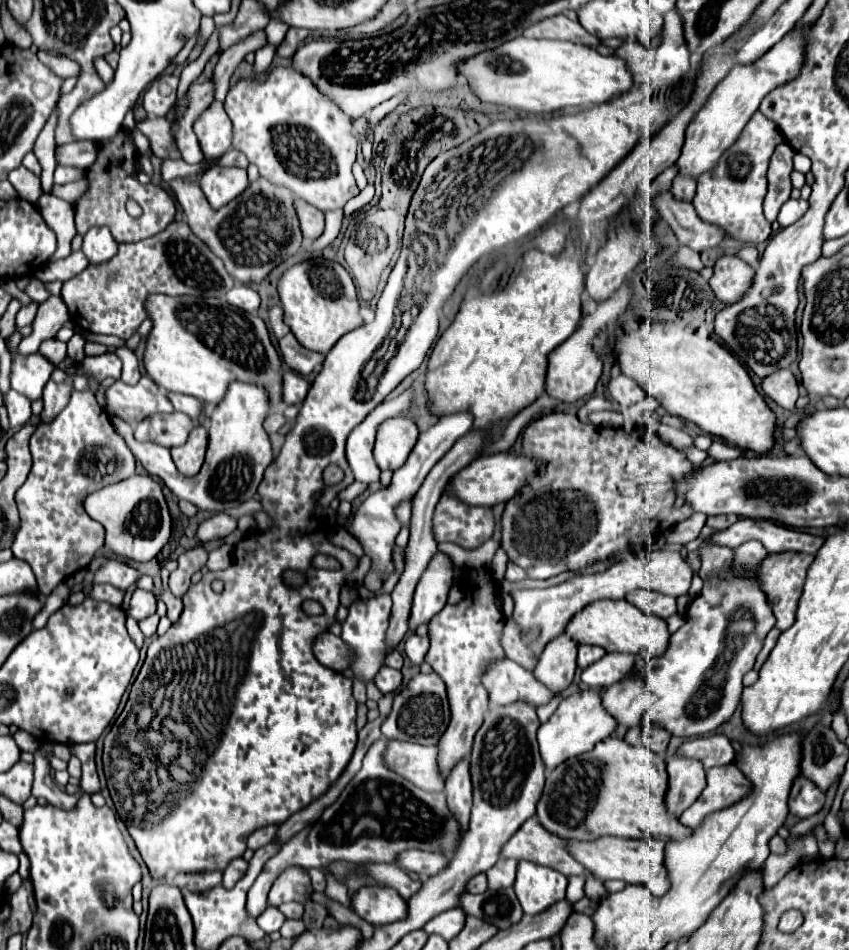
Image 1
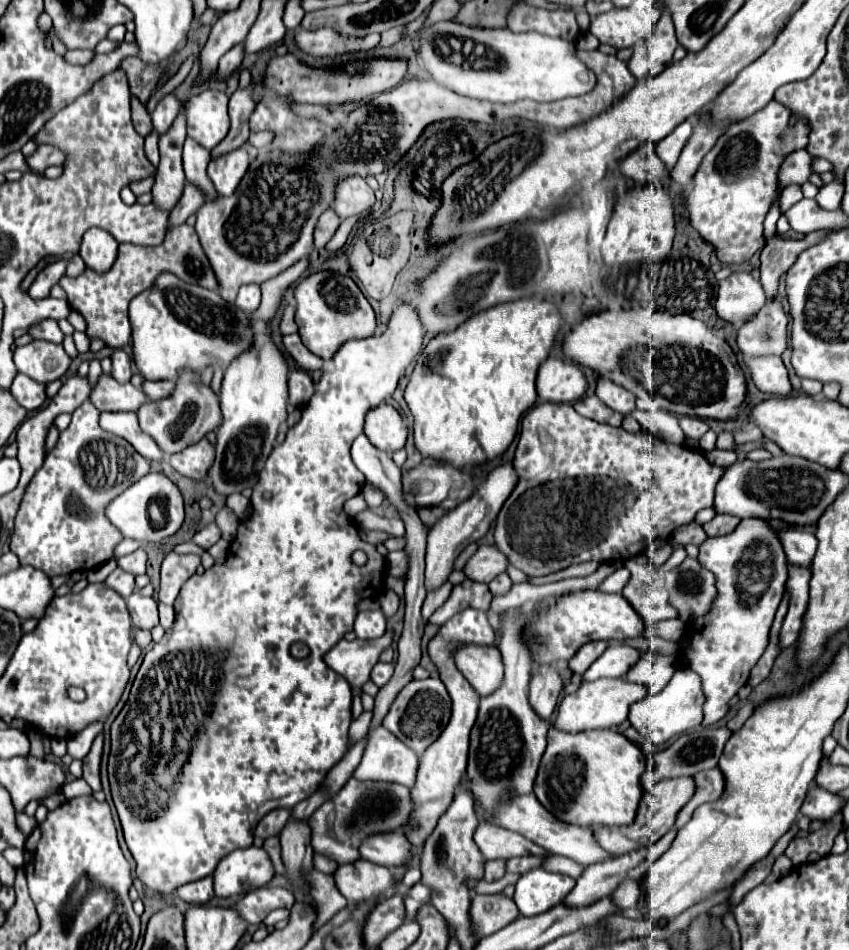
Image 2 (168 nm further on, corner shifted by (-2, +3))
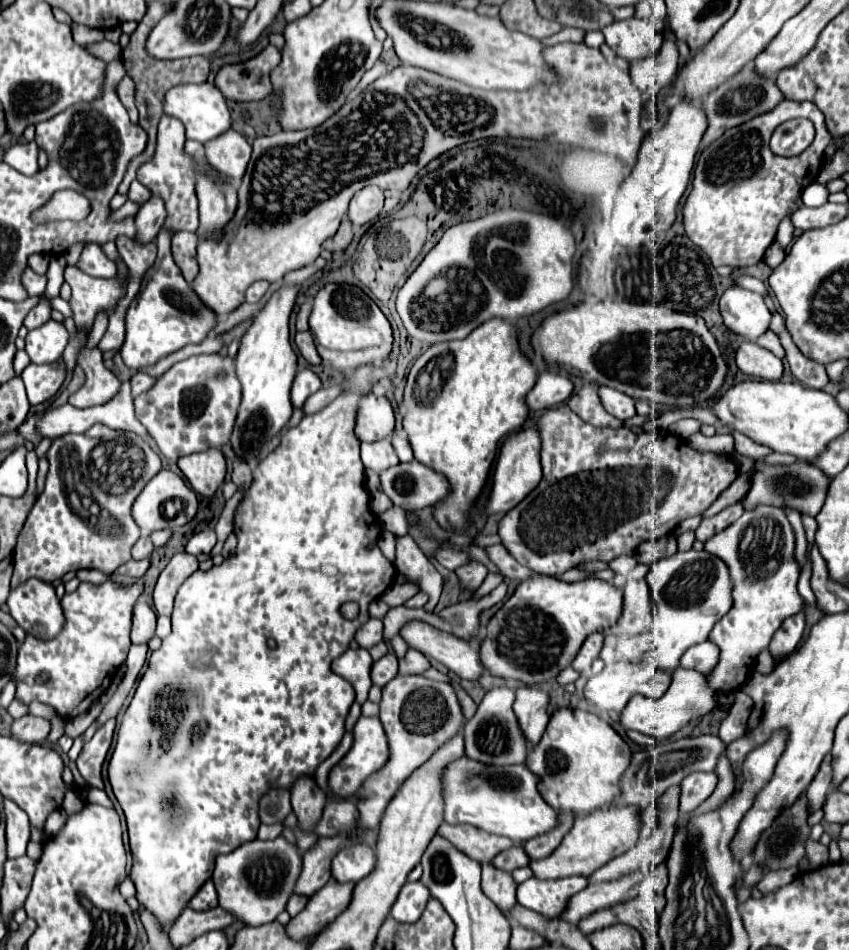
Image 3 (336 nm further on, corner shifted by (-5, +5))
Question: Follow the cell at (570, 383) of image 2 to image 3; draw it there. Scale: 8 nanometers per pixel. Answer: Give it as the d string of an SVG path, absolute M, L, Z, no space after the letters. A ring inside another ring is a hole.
M544 371L538 375L534 389L526 395L526 403L530 405L530 411L542 411L568 401L572 389L574 385L566 375Z

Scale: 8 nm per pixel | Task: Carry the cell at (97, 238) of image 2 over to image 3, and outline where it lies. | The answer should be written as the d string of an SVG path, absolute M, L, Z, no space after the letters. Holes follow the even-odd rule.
M88 243L88 245L84 247L82 257L80 257L80 261L78 261L78 267L80 267L82 271L90 273L92 277L104 277L104 279L114 277L116 271L118 271L118 269L116 269L116 263L110 261L110 259L104 255L104 251L102 251L102 247L100 247L98 243Z

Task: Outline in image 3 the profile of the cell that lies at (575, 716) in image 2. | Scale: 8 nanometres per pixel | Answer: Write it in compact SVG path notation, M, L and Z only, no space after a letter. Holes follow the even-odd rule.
M614 663L608 665L602 673L594 675L584 687L584 699L598 711L614 711L620 713L632 695L642 693L650 699L658 699L666 693L670 685L670 673L660 671L656 665L650 663Z

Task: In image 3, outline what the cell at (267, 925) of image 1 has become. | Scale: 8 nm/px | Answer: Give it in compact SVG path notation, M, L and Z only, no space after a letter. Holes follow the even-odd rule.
M292 895L290 897L290 901L286 903L286 911L290 913L290 917L296 917L302 909L304 909L304 905L306 905L306 901L308 901L308 897L300 897L300 895Z

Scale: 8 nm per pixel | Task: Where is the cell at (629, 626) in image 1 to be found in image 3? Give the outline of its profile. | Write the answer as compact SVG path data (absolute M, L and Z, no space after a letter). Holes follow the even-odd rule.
M538 575L518 585L516 593L502 605L502 609L490 619L486 637L480 645L480 659L490 669L490 673L500 677L512 677L524 681L528 685L550 681L558 675L564 667L568 667L578 649L582 647L584 639L590 633L600 633L604 629L614 627L622 615L622 595L612 583L600 579L584 579L578 583L562 583L554 577Z

